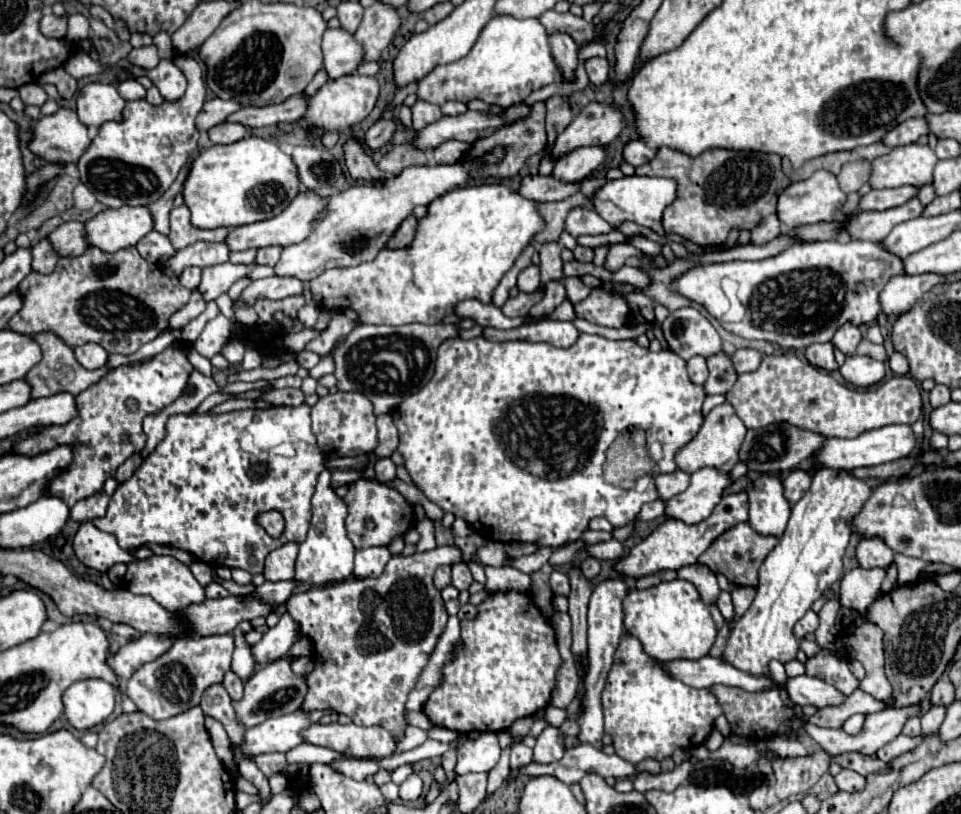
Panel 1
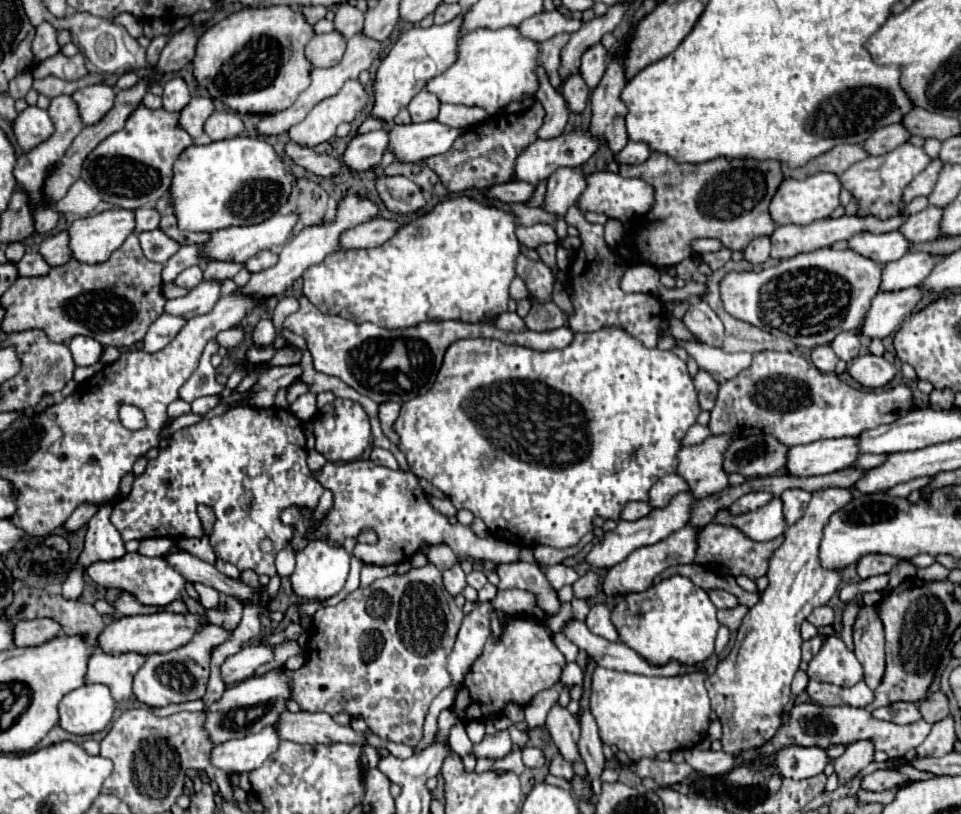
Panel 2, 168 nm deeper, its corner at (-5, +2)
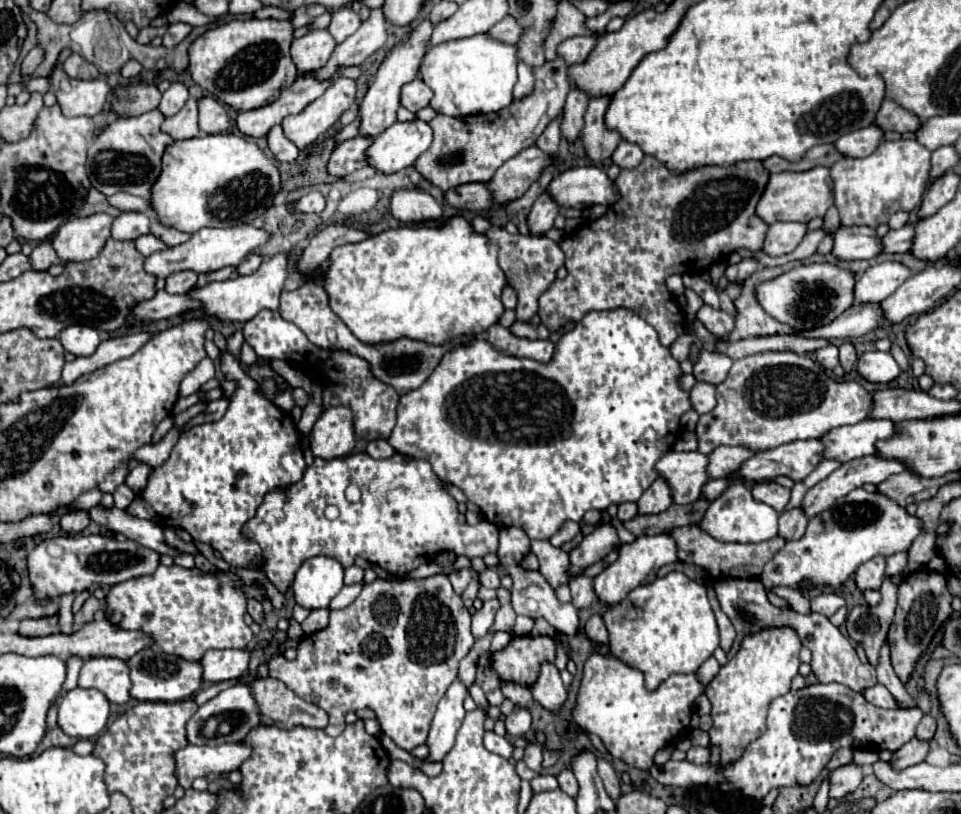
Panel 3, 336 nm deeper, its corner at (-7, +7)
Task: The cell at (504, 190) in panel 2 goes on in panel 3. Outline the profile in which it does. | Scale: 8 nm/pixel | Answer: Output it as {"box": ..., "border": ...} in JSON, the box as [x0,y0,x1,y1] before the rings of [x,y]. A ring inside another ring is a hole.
{"box":[445,184,493,212],"border":[[[461,184],[453,190],[445,192],[445,202],[459,210],[469,212],[483,212],[493,206],[491,192],[485,184]]]}

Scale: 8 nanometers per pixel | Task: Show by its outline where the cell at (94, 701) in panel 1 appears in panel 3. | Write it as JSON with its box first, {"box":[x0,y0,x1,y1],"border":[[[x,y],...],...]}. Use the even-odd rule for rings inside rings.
{"box":[59,688,109,738],"border":[[[75,688],[59,704],[59,728],[67,736],[95,738],[107,724],[109,700],[99,690]]]}

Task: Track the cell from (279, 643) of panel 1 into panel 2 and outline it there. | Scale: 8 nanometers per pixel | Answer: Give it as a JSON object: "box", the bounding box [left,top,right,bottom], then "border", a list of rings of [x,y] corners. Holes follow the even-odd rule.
{"box":[221,645,273,685],"border":[[[245,645],[239,653],[225,659],[221,677],[227,685],[239,683],[257,671],[257,667],[273,661],[273,649],[267,645]]]}

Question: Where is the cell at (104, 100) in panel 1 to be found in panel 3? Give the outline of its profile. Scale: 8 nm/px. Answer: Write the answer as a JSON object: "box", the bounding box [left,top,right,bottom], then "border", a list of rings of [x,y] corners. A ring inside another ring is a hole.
{"box":[53,68,109,116],"border":[[[63,68],[53,72],[53,92],[65,116],[97,116],[107,102],[109,90],[103,80],[75,80]]]}

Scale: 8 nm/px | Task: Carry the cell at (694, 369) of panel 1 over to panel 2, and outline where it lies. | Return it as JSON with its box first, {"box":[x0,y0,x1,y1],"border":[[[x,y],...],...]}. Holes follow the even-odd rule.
{"box":[693,369,717,409],"border":[[[699,369],[697,375],[693,377],[693,383],[695,383],[695,389],[697,389],[697,395],[699,395],[699,405],[701,409],[709,409],[715,405],[715,399],[717,399],[717,381],[713,379],[711,373],[707,373],[705,369]]]}

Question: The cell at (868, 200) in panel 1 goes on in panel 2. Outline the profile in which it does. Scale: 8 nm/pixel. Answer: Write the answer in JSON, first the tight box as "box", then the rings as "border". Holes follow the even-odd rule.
{"box":[903,159,943,203],"border":[[[933,159],[931,165],[905,187],[905,191],[903,191],[903,203],[911,203],[915,197],[929,195],[933,191],[933,187],[935,187],[935,181],[937,181],[937,175],[939,175],[941,167],[943,167],[941,159]]]}

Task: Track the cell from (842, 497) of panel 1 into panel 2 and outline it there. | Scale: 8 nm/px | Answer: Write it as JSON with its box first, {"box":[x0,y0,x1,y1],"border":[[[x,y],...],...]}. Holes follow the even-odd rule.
{"box":[705,489,853,753],"border":[[[821,489],[813,493],[805,515],[785,529],[783,545],[769,559],[769,587],[761,593],[757,605],[749,609],[737,631],[731,653],[719,661],[713,675],[707,675],[705,687],[711,709],[723,725],[723,749],[739,753],[743,747],[757,747],[769,741],[779,725],[783,707],[791,699],[791,681],[801,663],[801,623],[815,607],[827,605],[841,583],[839,569],[825,569],[819,559],[823,529],[831,515],[853,499],[851,489]]]}

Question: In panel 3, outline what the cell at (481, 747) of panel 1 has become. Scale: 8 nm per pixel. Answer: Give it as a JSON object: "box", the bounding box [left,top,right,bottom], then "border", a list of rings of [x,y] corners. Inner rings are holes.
{"box":[505,706,531,736],"border":[[[515,706],[515,710],[505,720],[505,726],[511,736],[523,736],[531,728],[531,712],[527,708]]]}

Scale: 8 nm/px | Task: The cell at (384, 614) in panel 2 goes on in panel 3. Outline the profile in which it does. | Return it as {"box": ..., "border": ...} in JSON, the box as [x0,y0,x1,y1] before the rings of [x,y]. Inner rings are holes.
{"box":[269,574,473,752],"border":[[[439,574],[405,582],[385,582],[377,578],[373,584],[363,586],[353,604],[343,610],[333,610],[327,628],[305,636],[297,646],[295,660],[287,660],[285,656],[273,658],[269,662],[269,676],[285,682],[297,696],[323,708],[329,714],[329,728],[325,728],[329,736],[341,734],[349,710],[371,708],[381,722],[383,734],[399,748],[411,752],[427,742],[435,706],[457,678],[459,662],[469,654],[473,644],[471,614],[453,592],[447,576]]]}

